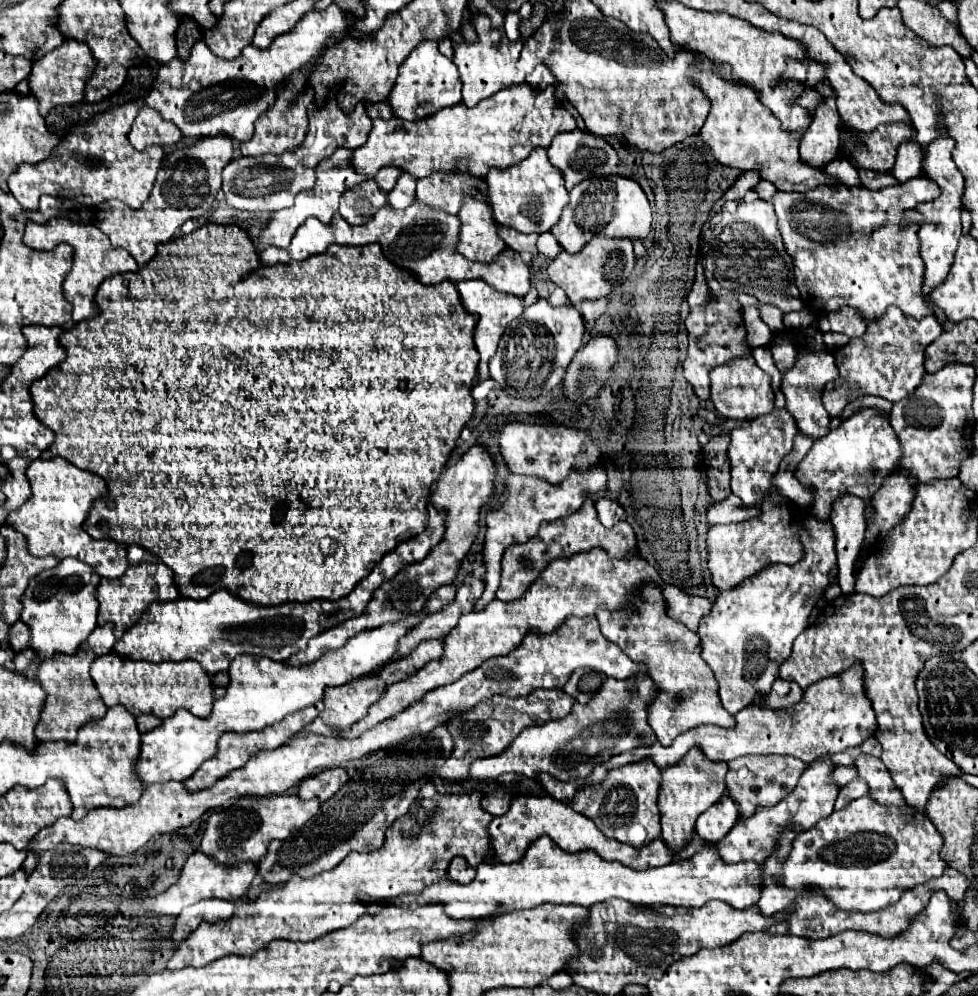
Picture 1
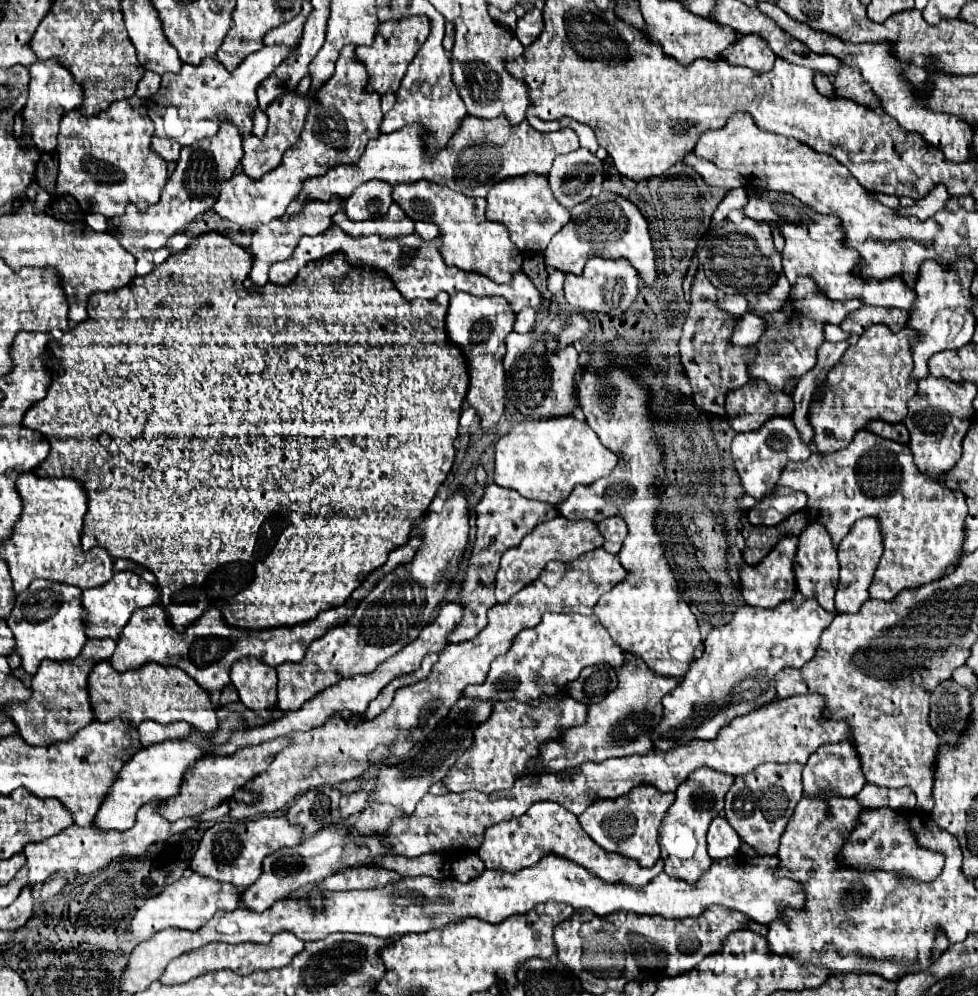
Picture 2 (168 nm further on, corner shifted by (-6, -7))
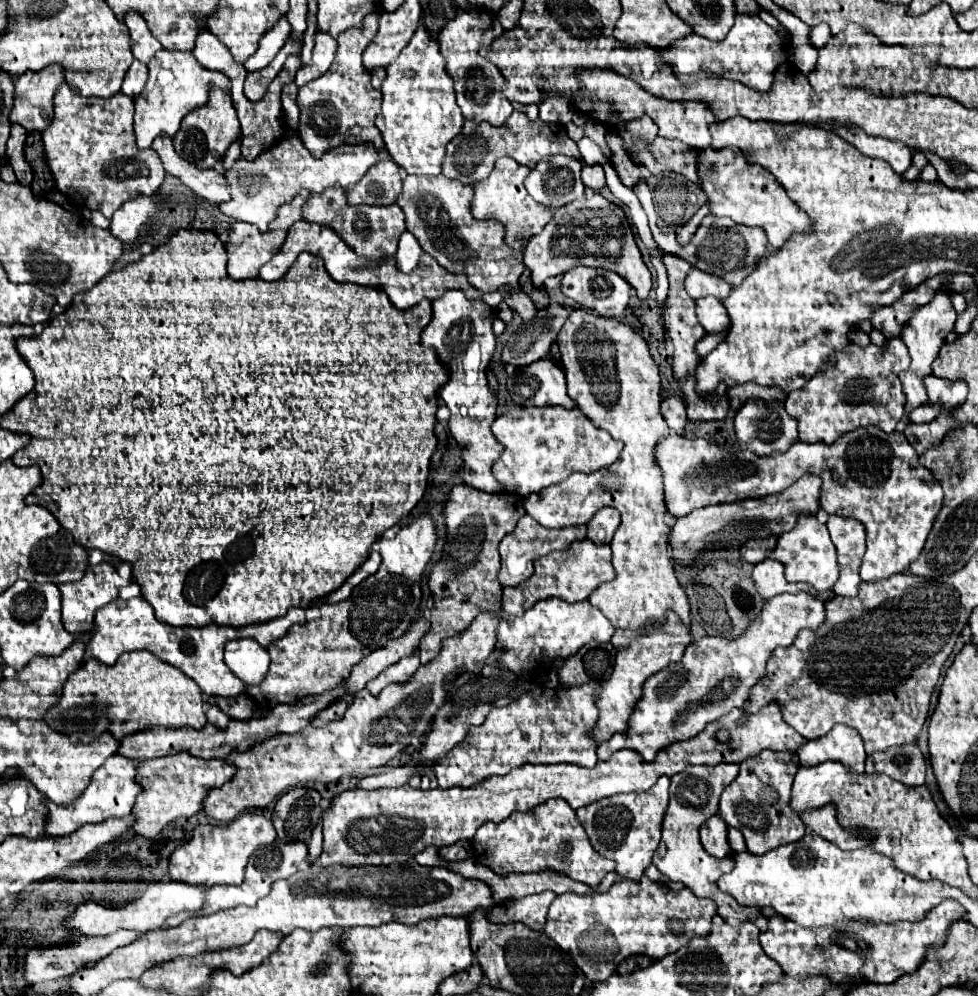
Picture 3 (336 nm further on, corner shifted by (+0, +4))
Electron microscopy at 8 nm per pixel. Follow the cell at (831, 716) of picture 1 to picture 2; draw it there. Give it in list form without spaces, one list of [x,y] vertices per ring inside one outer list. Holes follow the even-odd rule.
[[[820,694],[808,696],[792,696],[786,700],[768,702],[746,716],[738,716],[732,720],[728,728],[722,728],[714,740],[692,740],[688,744],[680,744],[672,750],[664,752],[648,752],[644,756],[626,756],[626,758],[610,758],[606,762],[586,762],[580,768],[556,774],[536,774],[536,776],[522,776],[516,780],[514,788],[508,792],[492,792],[482,794],[476,790],[462,792],[462,794],[444,794],[432,796],[426,794],[412,816],[406,816],[400,808],[392,804],[378,804],[370,802],[358,816],[350,820],[350,830],[354,836],[356,846],[370,848],[370,860],[366,866],[374,866],[376,858],[386,852],[382,850],[382,838],[388,840],[390,852],[396,856],[418,858],[426,852],[448,852],[448,848],[456,848],[456,854],[476,852],[482,844],[484,830],[502,822],[510,820],[512,816],[522,816],[526,810],[542,800],[556,802],[570,810],[572,814],[582,814],[590,804],[596,800],[614,800],[626,796],[636,786],[656,786],[660,792],[674,792],[690,772],[696,768],[712,768],[718,772],[726,772],[732,776],[748,774],[756,766],[764,762],[800,762],[806,764],[808,756],[816,752],[818,746],[828,742],[840,742],[844,738],[852,738],[850,728],[846,722],[822,720],[824,700]]]

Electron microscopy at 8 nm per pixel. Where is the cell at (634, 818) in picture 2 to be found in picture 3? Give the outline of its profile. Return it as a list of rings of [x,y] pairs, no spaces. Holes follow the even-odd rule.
[[[662,776],[648,791],[618,793],[598,799],[594,801],[594,805],[586,805],[576,811],[592,847],[604,857],[614,859],[618,863],[616,873],[620,873],[624,879],[638,881],[644,869],[652,863],[652,855],[658,849],[660,841],[660,823],[669,802],[669,786],[670,778]]]

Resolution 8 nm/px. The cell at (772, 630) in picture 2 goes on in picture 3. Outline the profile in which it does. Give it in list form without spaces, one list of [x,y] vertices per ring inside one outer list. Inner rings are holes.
[[[804,591],[796,593],[796,595],[782,593],[778,597],[768,599],[762,605],[762,611],[758,613],[758,617],[746,627],[746,631],[738,639],[728,641],[724,637],[706,635],[700,641],[692,641],[686,647],[684,657],[678,665],[670,665],[670,667],[662,669],[662,673],[656,673],[654,677],[650,677],[650,681],[646,681],[646,693],[644,693],[642,701],[638,701],[638,709],[634,711],[634,717],[630,717],[630,733],[626,733],[626,737],[612,737],[610,741],[598,745],[598,757],[606,759],[606,757],[610,757],[610,753],[614,753],[618,749],[634,749],[646,761],[652,761],[658,749],[662,749],[674,741],[690,739],[698,731],[702,731],[708,723],[714,723],[720,717],[724,717],[726,713],[730,713],[732,707],[742,707],[748,701],[750,689],[762,677],[766,661],[772,655],[772,651],[776,647],[790,647],[802,629],[816,631],[824,623],[824,615],[826,615],[824,611],[826,611],[824,601],[810,593],[804,593]]]

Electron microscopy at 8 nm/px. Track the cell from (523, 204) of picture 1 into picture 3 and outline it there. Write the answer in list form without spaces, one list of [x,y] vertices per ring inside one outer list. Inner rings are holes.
[[[502,157],[496,161],[494,171],[488,175],[488,179],[474,185],[474,201],[472,201],[472,213],[478,219],[496,219],[506,227],[506,243],[512,249],[522,251],[530,237],[540,233],[544,225],[552,219],[552,209],[546,205],[536,203],[524,187],[524,181],[528,177],[530,169],[522,163],[516,163],[510,157]]]

